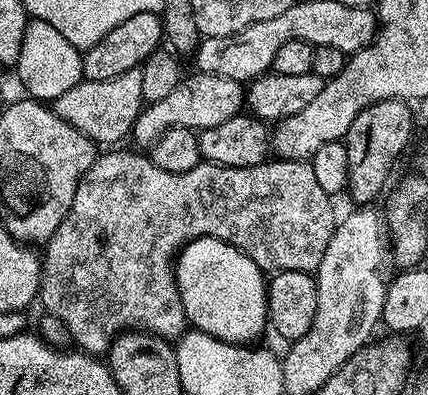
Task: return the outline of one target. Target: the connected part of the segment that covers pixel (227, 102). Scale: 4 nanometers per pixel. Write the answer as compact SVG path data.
M193 73L193 76L182 78L179 85L163 101L148 104L141 115L133 123L132 142L137 142L138 148L147 149L169 127L191 127L204 129L211 125L219 125L227 121L227 117L235 117L243 111L243 87L236 79Z

